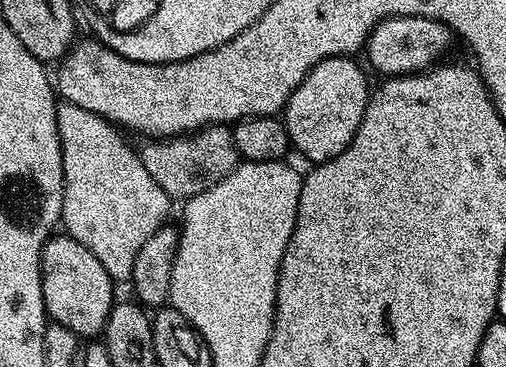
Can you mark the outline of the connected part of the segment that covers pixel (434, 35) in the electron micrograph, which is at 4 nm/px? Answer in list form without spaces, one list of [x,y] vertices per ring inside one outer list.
[[[389,16],[368,35],[366,53],[373,70],[381,72],[381,77],[410,76],[431,69],[451,40],[454,40],[452,29],[431,16]]]

